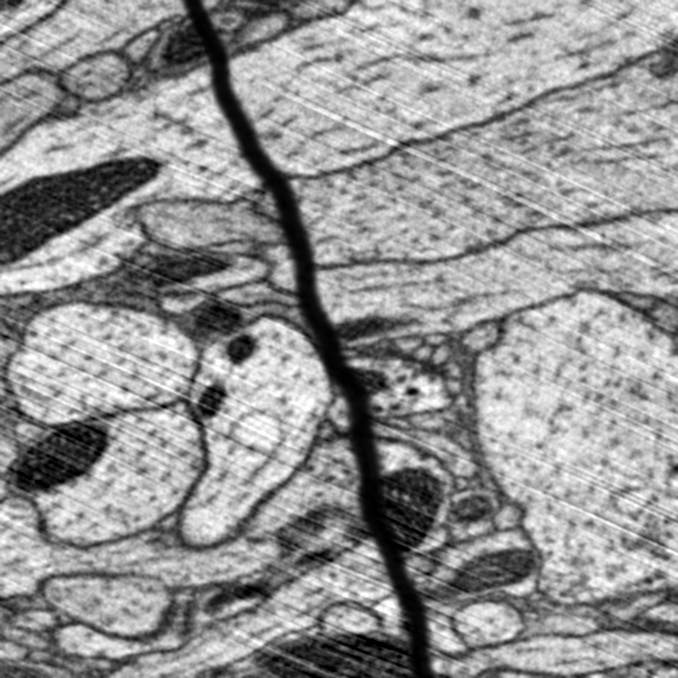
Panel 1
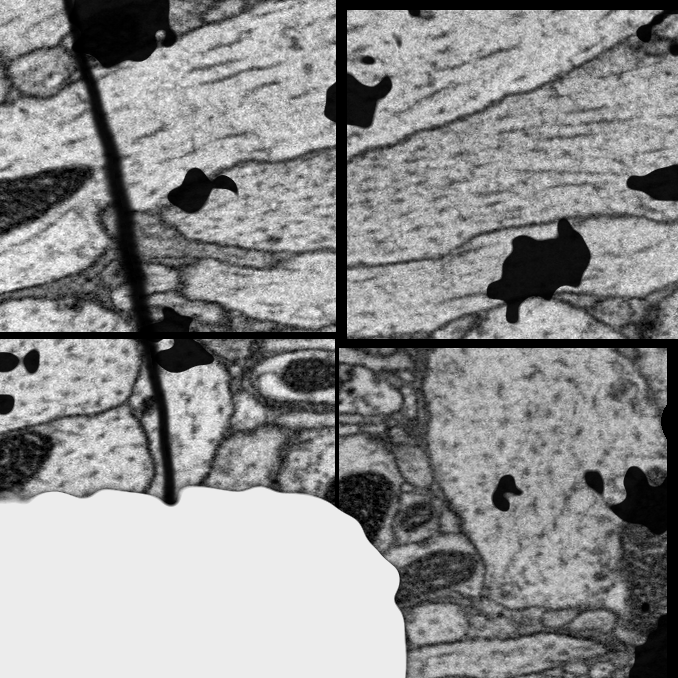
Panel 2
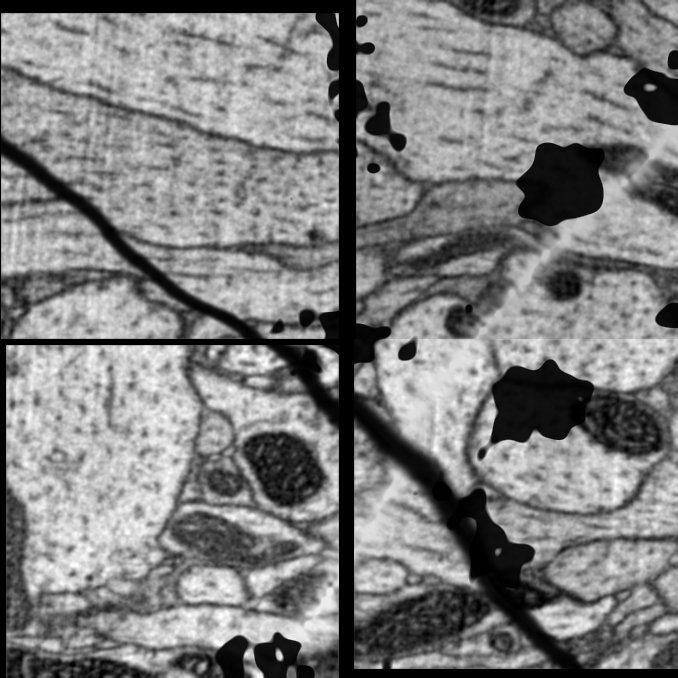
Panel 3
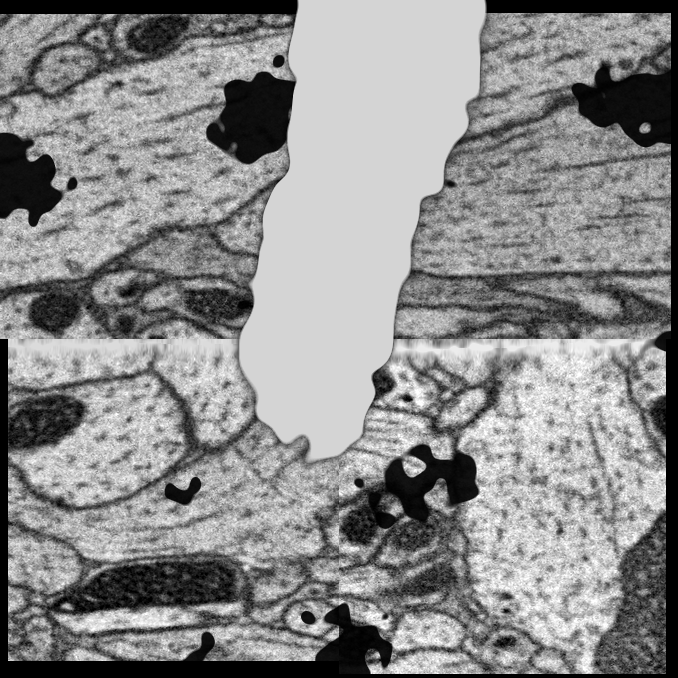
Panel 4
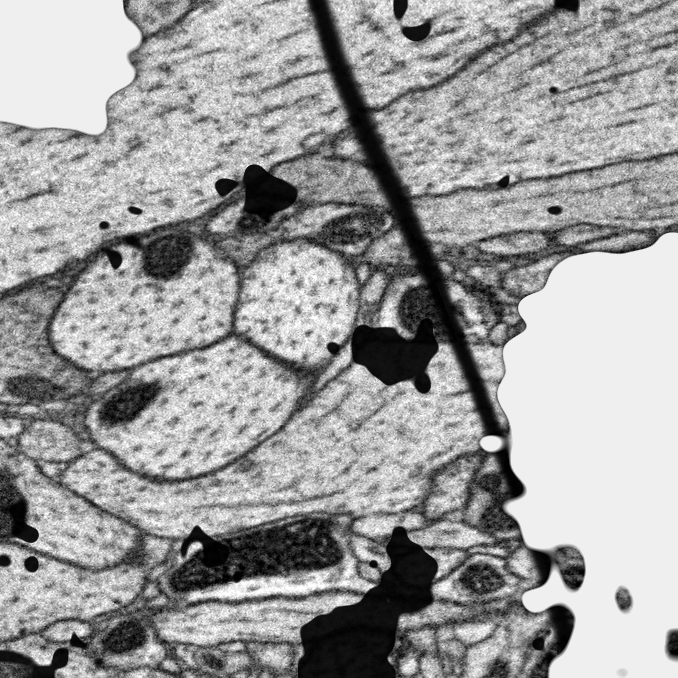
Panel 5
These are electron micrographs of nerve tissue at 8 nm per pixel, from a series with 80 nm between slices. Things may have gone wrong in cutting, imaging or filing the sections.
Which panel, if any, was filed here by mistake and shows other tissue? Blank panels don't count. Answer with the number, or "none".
none

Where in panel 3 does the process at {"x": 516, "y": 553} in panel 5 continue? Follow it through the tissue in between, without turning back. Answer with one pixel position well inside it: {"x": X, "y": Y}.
{"x": 220, "y": 585}

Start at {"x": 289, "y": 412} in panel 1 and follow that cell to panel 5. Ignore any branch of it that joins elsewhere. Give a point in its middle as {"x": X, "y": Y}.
{"x": 299, "y": 302}

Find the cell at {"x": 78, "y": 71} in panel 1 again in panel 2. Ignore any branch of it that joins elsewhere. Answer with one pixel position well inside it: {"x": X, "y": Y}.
{"x": 42, "y": 73}

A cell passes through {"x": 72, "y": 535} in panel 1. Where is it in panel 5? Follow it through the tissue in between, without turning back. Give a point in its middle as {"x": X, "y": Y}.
{"x": 186, "y": 416}

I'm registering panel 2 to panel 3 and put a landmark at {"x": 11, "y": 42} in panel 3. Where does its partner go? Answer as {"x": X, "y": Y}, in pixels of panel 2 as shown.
{"x": 581, "y": 36}

